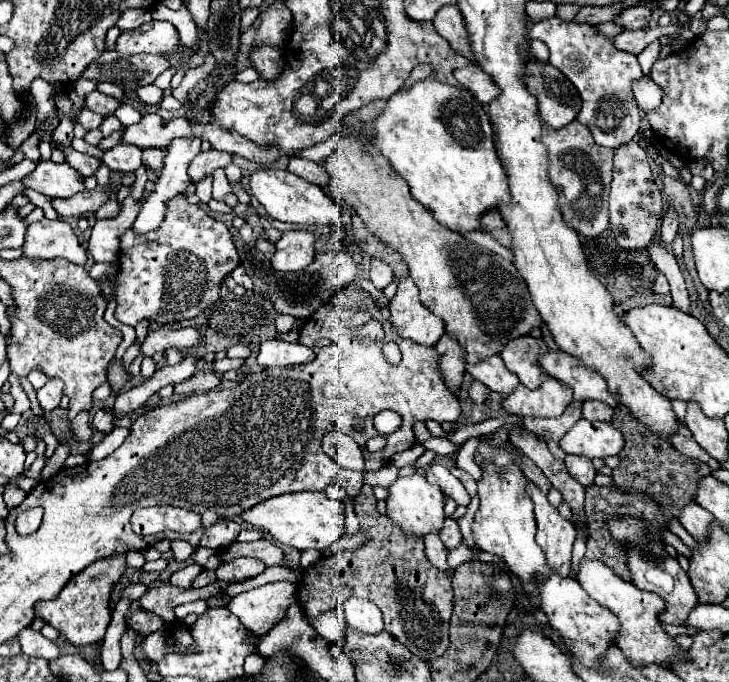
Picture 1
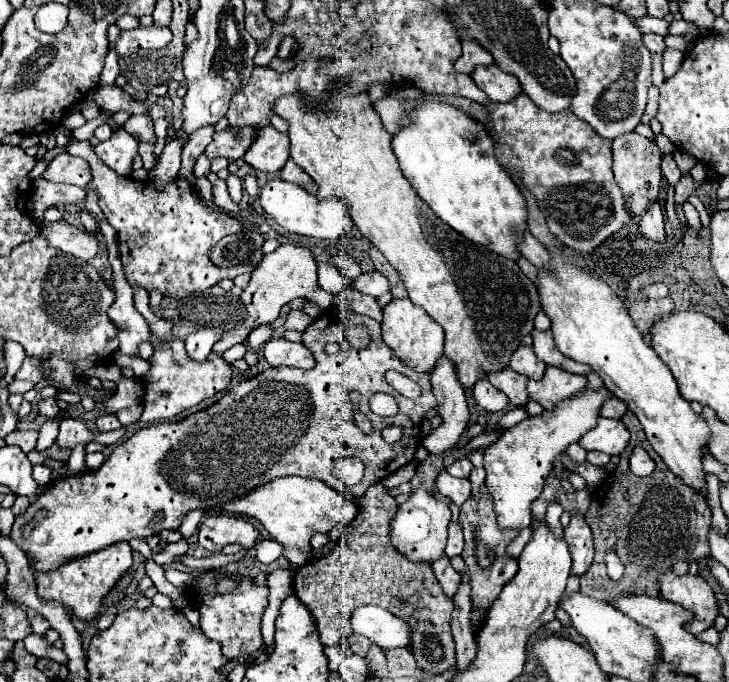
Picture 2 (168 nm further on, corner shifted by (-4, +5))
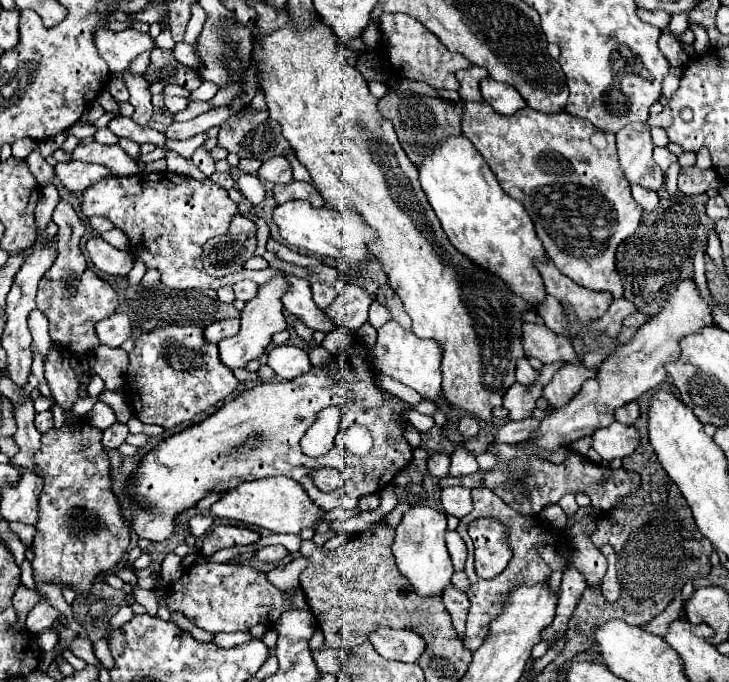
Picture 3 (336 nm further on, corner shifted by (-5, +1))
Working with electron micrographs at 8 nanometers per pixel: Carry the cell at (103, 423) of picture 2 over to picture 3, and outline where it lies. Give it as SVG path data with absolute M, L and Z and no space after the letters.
M113 424L113 426L109 426L107 430L103 430L103 446L117 450L117 448L125 442L127 436L129 436L129 428L127 428L127 426L123 426L123 424Z

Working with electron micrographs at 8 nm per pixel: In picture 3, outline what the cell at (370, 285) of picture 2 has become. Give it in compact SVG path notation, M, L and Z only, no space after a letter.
M345 284L341 294L323 312L331 318L335 326L345 326L355 332L367 322L367 310L371 302L371 296L361 286Z

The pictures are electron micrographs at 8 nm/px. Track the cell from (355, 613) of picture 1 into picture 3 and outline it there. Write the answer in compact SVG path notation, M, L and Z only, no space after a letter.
M377 628L369 642L385 660L397 662L417 662L425 652L425 640L411 630L393 630L393 628Z

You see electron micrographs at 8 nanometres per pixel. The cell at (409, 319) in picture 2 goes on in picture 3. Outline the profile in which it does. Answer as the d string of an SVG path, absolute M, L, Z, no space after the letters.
M389 320L385 326L381 326L377 334L377 344L371 350L371 354L373 354L375 372L399 380L401 384L417 390L423 400L435 404L437 410L433 414L433 420L438 427L442 427L447 422L441 410L441 370L439 370L441 346L437 342L417 338L413 332L401 330L401 326L397 326L395 320Z

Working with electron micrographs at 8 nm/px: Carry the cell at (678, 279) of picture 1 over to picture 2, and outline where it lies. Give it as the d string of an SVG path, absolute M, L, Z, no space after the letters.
M652 204L652 206L648 208L648 212L642 216L642 220L640 220L640 232L642 232L648 240L652 240L652 242L656 242L656 244L660 244L660 242L666 240L664 214L662 214L662 210L660 210L658 204Z

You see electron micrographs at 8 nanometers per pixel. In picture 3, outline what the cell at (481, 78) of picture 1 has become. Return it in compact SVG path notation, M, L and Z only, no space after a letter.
M485 78L481 82L481 94L483 94L483 100L499 114L515 114L517 110L525 108L525 100L521 98L521 94L509 86L509 84L503 84L503 82L495 82L491 78Z

